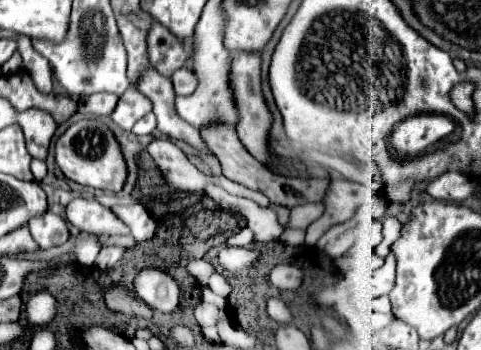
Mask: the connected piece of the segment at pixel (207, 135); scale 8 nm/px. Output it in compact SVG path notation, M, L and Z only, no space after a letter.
M209 123L205 127L199 129L199 133L203 135L203 141L205 145L211 149L211 153L219 159L221 163L221 169L223 169L223 175L231 181L237 181L249 189L255 189L255 191L261 191L263 195L269 197L271 203L277 203L277 205L285 205L285 207L295 207L295 205L301 205L301 203L309 203L309 201L321 201L323 195L325 195L325 189L329 185L327 179L297 179L297 177L281 177L281 175L273 175L263 163L259 163L253 155L247 153L247 149L239 143L237 139L237 133L231 125L225 125L225 123Z

